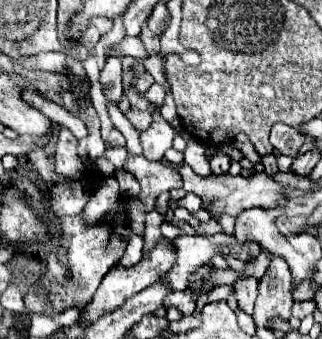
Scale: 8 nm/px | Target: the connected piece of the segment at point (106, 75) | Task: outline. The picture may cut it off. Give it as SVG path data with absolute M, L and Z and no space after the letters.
M108 57L106 64L100 73L99 82L103 87L103 93L109 101L119 103L123 91L121 91L121 59Z

